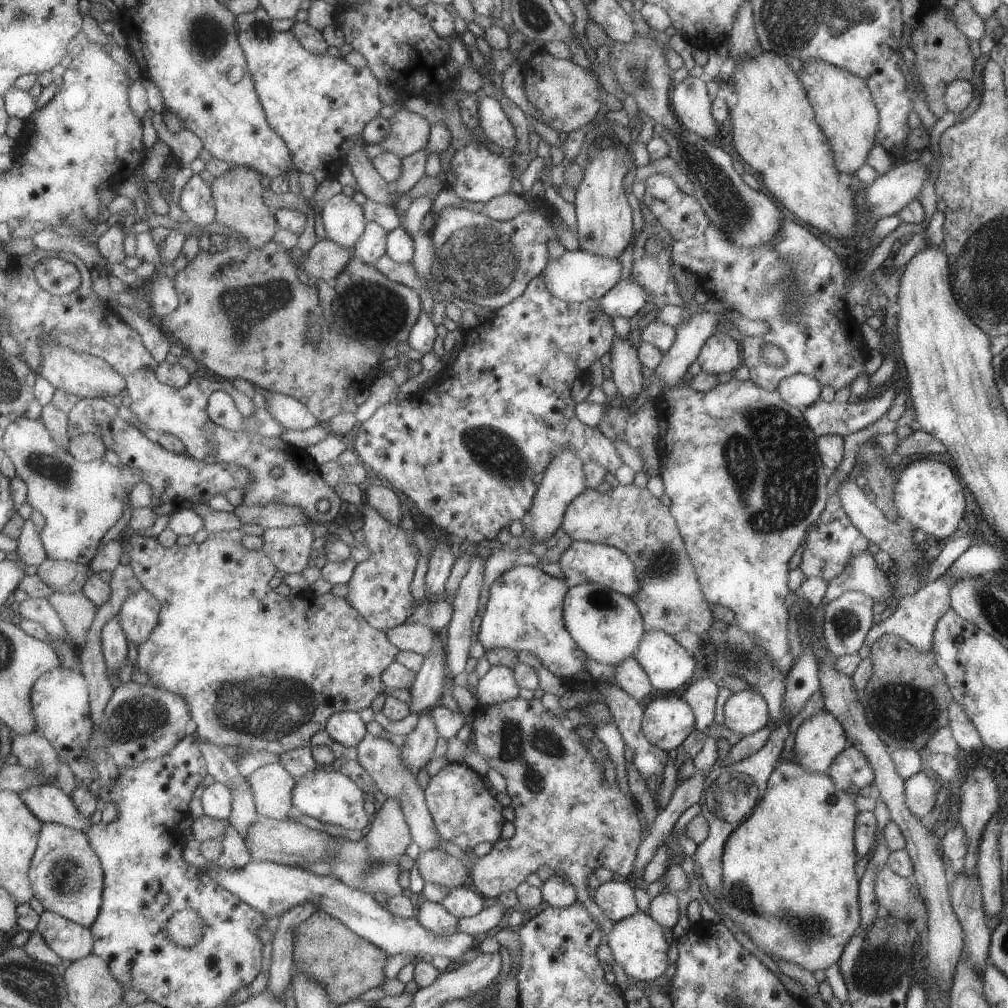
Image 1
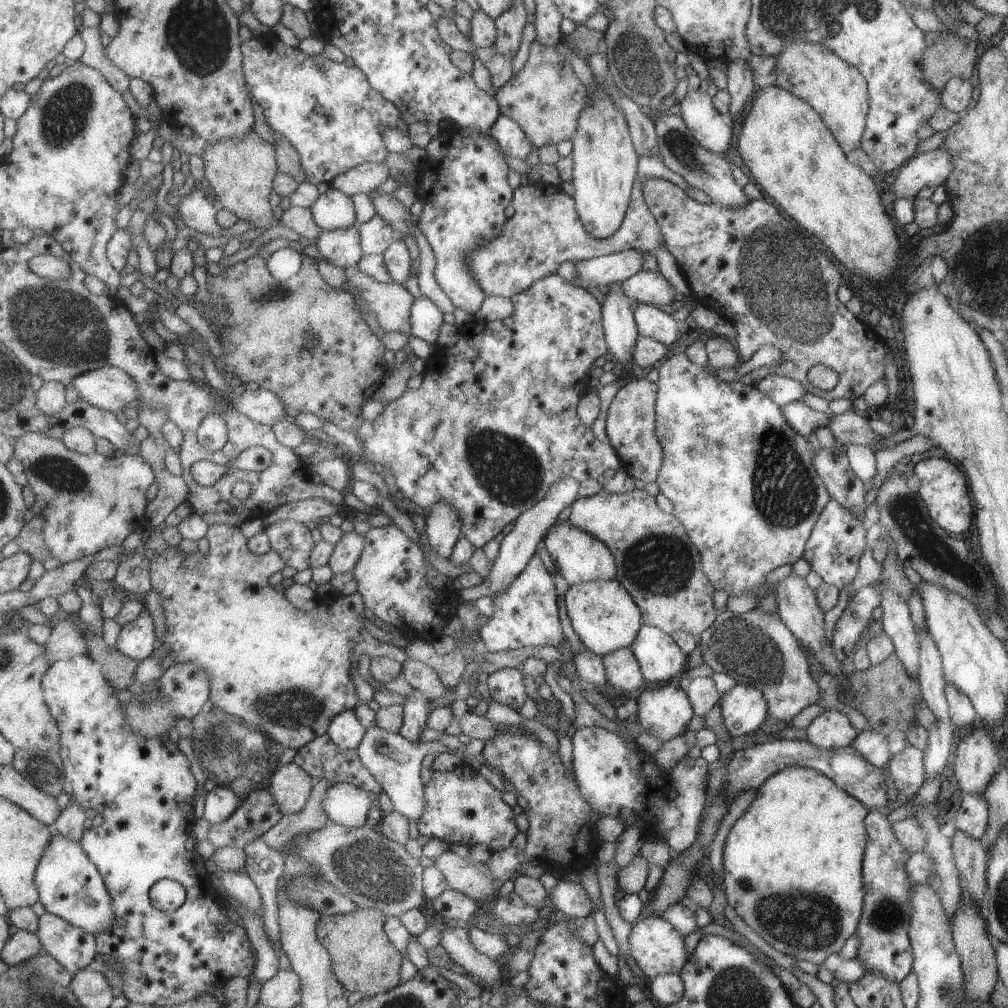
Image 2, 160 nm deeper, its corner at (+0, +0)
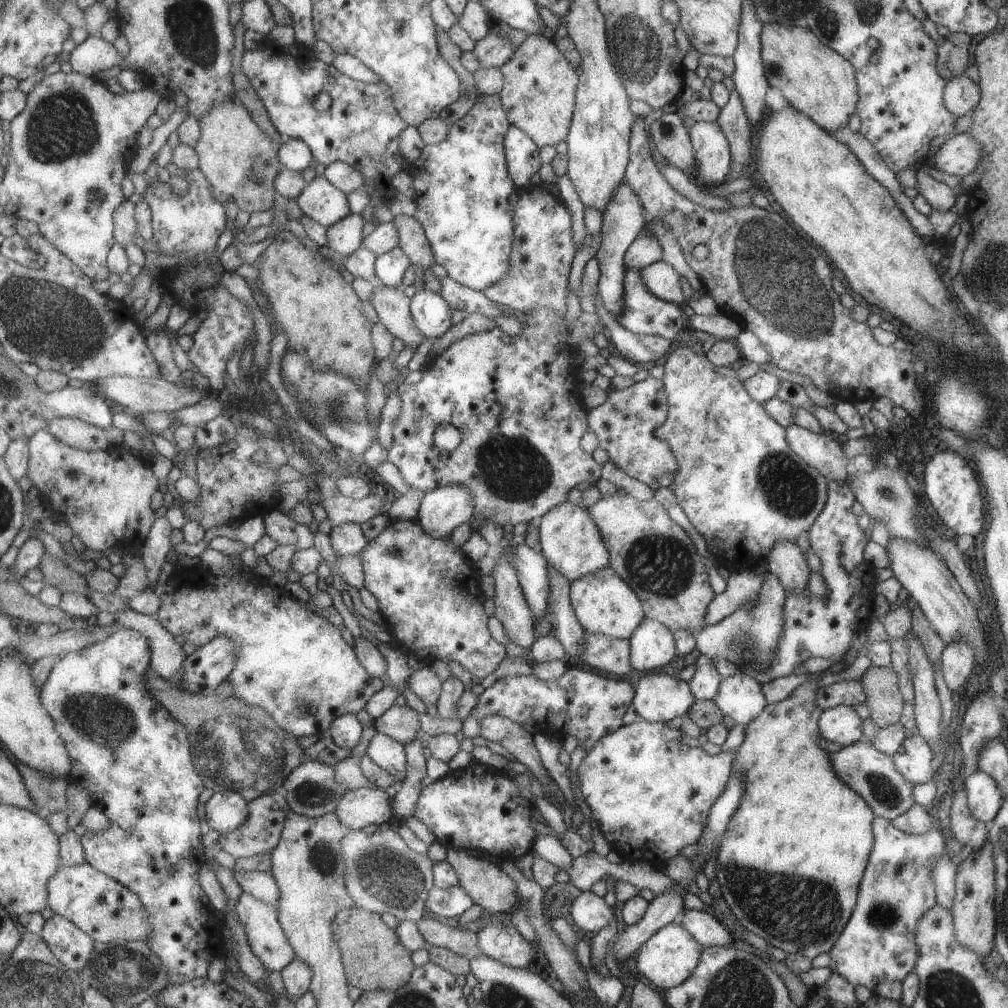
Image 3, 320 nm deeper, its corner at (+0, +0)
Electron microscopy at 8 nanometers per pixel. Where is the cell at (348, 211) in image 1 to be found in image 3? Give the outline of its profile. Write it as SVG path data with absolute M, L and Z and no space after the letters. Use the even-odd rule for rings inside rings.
M324 173L305 187L296 202L302 213L326 227L332 227L351 214L347 193L337 188Z

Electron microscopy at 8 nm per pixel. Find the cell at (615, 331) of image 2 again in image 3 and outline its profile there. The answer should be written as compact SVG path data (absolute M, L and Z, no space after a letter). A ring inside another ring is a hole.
M623 180L619 184L617 192L612 196L611 202L607 204L602 214L601 243L594 257L598 260L600 275L598 278L597 292L603 306L613 315L619 314L624 304L624 254L633 239L642 232L646 220L645 210L639 197L631 190L631 187Z

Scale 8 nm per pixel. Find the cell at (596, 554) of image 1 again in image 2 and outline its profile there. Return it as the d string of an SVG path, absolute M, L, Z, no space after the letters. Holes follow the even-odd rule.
M570 518L562 522L557 521L550 531L547 531L542 542L544 542L557 572L569 586L587 581L608 581L616 578L615 554L608 545L579 528Z

